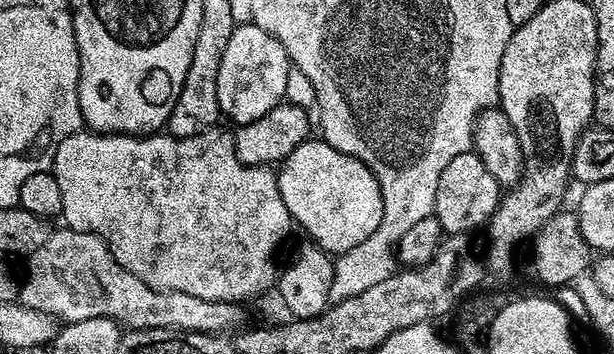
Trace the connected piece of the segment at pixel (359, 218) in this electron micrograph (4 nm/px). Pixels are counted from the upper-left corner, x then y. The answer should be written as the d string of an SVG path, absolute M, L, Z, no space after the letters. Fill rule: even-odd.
M322 140L303 142L277 166L281 200L306 237L332 256L349 252L377 231L383 197L373 172L365 163L337 152Z

